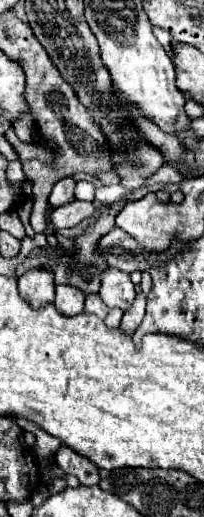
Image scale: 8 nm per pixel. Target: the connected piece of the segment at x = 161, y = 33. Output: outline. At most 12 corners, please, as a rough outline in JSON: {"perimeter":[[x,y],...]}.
{"perimeter":[[153,27],[154,36],[162,44],[171,60],[174,54],[170,46],[171,35],[164,29]]}

